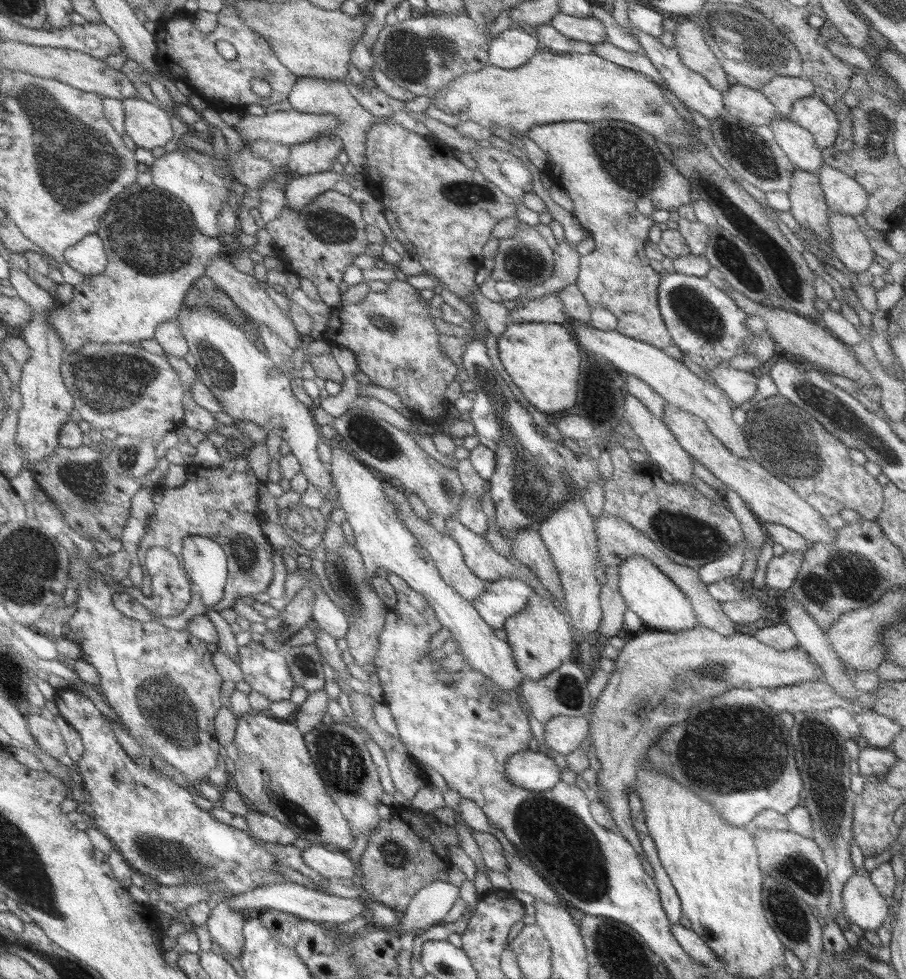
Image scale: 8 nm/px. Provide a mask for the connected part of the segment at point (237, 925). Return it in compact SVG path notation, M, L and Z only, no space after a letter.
M224 899L214 906L211 919L207 921L211 942L218 945L225 954L240 960L244 953L244 927L248 915L231 909Z

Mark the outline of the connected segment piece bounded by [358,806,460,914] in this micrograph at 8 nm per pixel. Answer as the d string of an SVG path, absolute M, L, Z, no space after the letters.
M411 807L392 809L392 818L383 819L368 839L360 860L358 884L365 890L366 897L403 914L423 888L438 881L439 872L450 869L449 848L459 847L460 842L454 827L445 825L439 834L414 815Z

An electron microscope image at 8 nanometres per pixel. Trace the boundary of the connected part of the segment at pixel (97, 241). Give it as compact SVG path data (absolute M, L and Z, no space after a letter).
M97 233L66 250L66 263L82 275L102 273L108 262L106 246Z

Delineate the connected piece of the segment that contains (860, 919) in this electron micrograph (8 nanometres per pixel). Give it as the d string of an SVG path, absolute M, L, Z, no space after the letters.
M852 875L841 889L841 912L846 921L863 931L875 931L887 917L888 901L881 898L868 878Z

